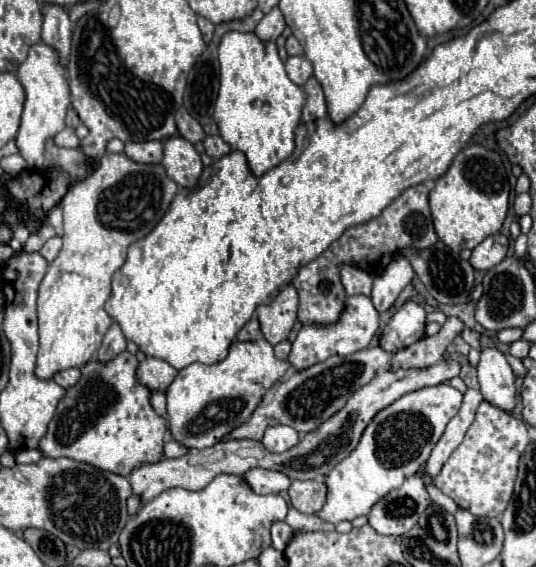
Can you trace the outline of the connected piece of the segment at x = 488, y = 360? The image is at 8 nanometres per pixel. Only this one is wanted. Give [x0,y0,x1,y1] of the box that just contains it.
[477,347,515,411]

